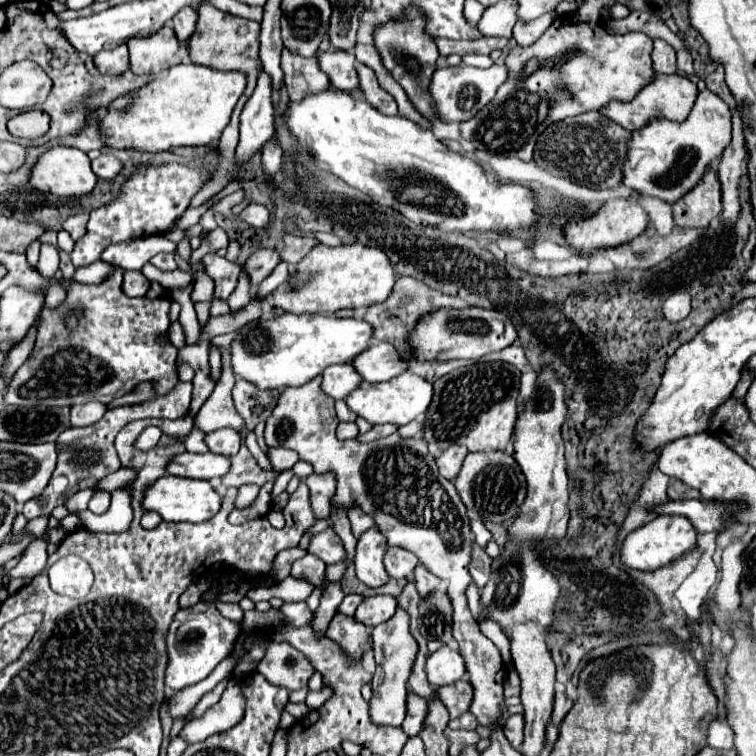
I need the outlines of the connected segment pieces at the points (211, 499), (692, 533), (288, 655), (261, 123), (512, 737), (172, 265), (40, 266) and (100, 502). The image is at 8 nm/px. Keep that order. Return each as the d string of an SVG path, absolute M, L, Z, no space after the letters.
M164 474L162 478L158 478L154 484L146 488L144 498L142 498L142 508L144 512L158 512L162 520L168 520L168 522L198 524L198 522L212 518L220 510L220 496L206 480L190 480L190 478L178 478L178 476Z
M658 516L652 522L630 532L620 546L620 560L626 568L650 572L650 568L662 568L662 564L670 564L674 558L684 556L688 550L696 546L696 530L682 516Z
M270 642L266 646L266 656L258 664L258 672L266 680L270 680L270 684L288 688L292 692L308 684L308 678L312 676L314 668L290 644Z
M264 70L258 74L254 94L248 98L240 114L240 144L238 144L238 162L246 162L252 154L258 152L274 134L274 106L272 106L272 88L270 76Z
M514 714L508 718L508 724L506 724L506 736L508 736L508 742L512 744L512 748L518 748L524 740L524 716L522 714Z
M161 252L152 258L150 263L164 271L172 271L178 268L173 253L165 254Z
M42 244L40 248L40 260L36 264L36 270L40 272L40 276L44 280L52 280L54 274L58 272L58 252L54 250L54 246Z
M100 490L92 496L90 504L88 504L88 510L94 512L94 514L104 514L106 510L110 508L110 492L108 490Z

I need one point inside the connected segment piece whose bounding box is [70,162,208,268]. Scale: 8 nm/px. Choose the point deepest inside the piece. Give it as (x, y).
(155, 196)

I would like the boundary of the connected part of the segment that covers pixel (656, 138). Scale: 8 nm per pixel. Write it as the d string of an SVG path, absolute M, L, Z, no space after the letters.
M702 90L696 98L696 104L690 112L690 120L686 122L670 122L670 120L652 120L646 128L634 130L632 142L628 146L628 160L624 162L624 186L632 188L638 194L654 196L664 202L674 204L678 198L682 198L702 176L706 174L706 168L712 168L712 160L720 160L726 146L732 142L732 116L730 108L720 96L716 96L710 90Z

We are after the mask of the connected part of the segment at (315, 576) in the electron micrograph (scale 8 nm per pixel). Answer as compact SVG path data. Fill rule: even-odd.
M306 554L304 558L300 558L292 564L292 576L304 578L304 580L312 582L314 586L322 586L324 568L326 568L326 564L322 564L322 560L318 560L314 554Z

